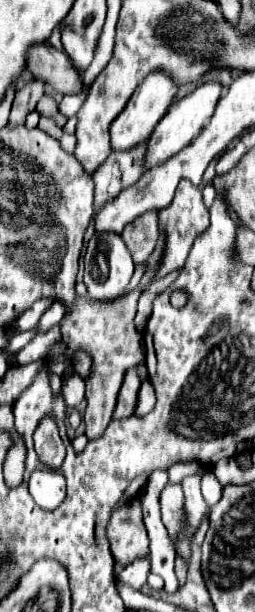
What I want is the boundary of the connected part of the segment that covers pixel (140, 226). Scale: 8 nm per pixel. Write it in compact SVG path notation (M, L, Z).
M157 212L141 214L131 224L127 224L123 230L123 240L127 248L133 252L131 256L135 264L143 264L147 260L147 256L155 250L157 238L159 238Z

